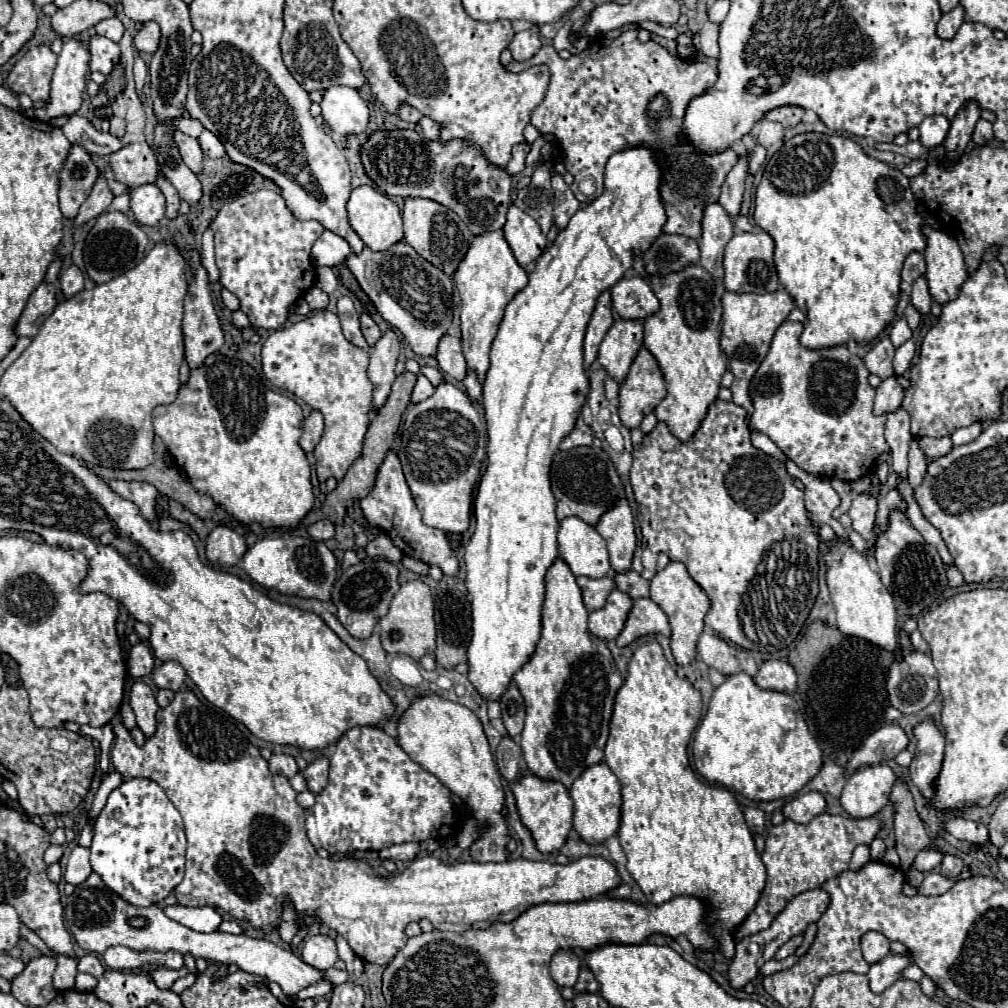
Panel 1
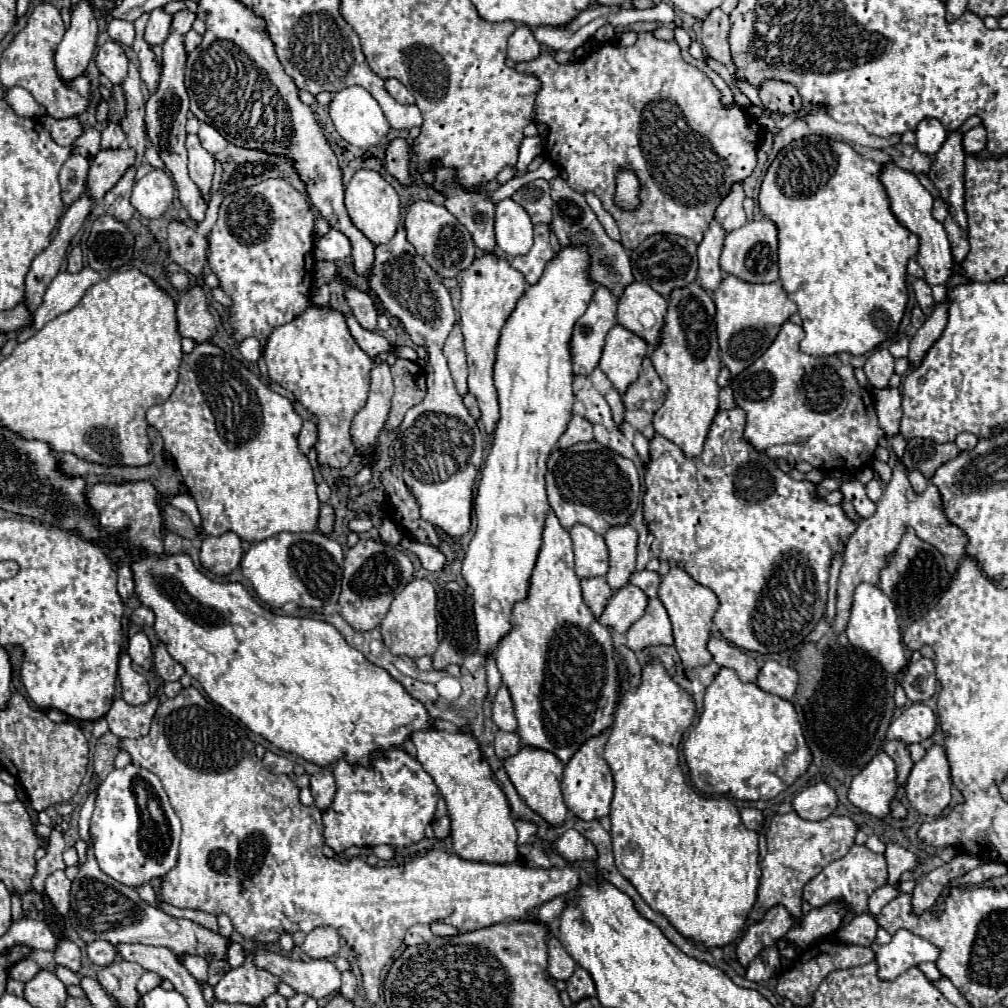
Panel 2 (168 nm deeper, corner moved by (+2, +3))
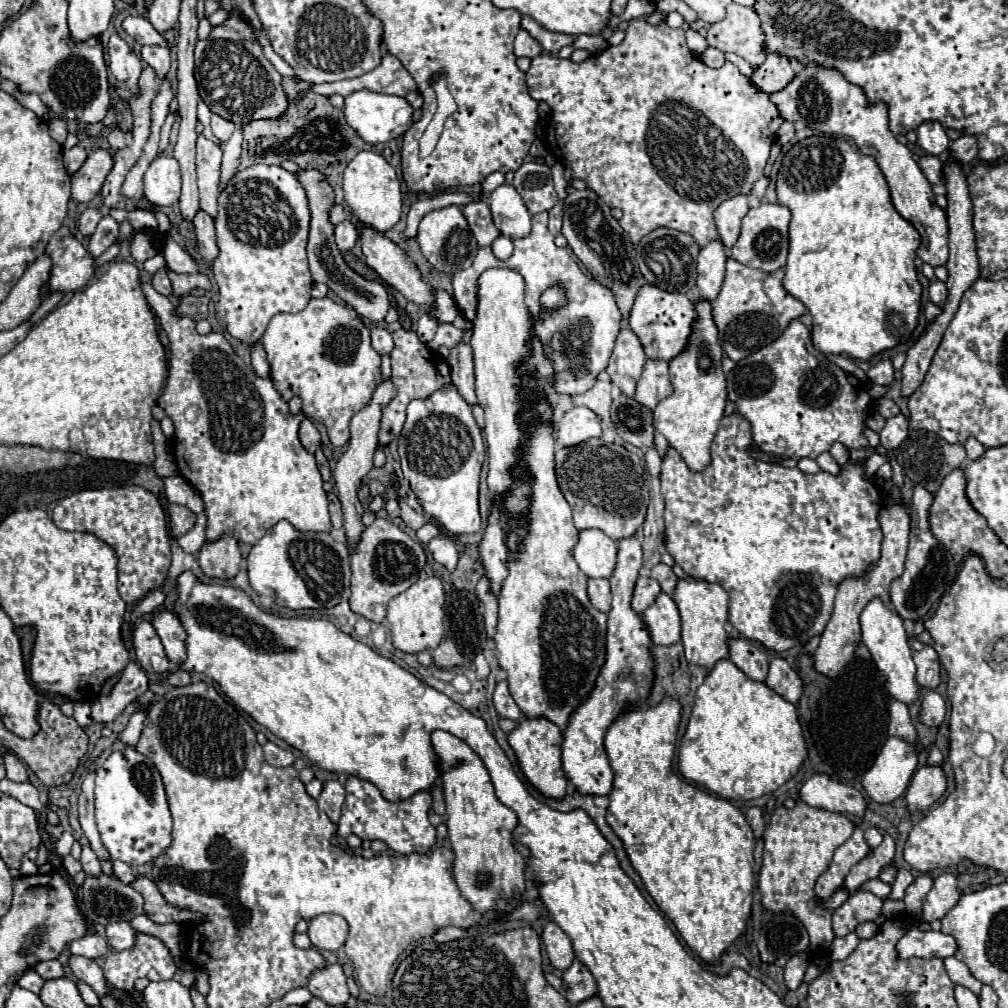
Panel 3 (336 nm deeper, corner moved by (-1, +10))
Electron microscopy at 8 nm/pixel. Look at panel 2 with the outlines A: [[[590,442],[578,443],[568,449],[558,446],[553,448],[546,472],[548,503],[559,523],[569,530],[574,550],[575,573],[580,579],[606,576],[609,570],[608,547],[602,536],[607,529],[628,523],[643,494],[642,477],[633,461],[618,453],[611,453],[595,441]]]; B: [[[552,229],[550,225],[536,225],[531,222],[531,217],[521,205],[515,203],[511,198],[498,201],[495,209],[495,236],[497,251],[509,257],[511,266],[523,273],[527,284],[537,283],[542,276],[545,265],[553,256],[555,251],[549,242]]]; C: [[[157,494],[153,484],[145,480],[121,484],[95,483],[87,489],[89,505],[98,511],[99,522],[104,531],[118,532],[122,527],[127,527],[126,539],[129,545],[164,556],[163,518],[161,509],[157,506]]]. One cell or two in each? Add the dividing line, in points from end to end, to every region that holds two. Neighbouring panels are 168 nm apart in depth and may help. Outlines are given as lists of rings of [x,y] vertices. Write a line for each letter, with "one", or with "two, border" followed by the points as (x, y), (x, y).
A: two, border (569, 529), (573, 524), (579, 522), (602, 535)
B: two, border (534, 226), (532, 245), (527, 252), (509, 258)
C: one

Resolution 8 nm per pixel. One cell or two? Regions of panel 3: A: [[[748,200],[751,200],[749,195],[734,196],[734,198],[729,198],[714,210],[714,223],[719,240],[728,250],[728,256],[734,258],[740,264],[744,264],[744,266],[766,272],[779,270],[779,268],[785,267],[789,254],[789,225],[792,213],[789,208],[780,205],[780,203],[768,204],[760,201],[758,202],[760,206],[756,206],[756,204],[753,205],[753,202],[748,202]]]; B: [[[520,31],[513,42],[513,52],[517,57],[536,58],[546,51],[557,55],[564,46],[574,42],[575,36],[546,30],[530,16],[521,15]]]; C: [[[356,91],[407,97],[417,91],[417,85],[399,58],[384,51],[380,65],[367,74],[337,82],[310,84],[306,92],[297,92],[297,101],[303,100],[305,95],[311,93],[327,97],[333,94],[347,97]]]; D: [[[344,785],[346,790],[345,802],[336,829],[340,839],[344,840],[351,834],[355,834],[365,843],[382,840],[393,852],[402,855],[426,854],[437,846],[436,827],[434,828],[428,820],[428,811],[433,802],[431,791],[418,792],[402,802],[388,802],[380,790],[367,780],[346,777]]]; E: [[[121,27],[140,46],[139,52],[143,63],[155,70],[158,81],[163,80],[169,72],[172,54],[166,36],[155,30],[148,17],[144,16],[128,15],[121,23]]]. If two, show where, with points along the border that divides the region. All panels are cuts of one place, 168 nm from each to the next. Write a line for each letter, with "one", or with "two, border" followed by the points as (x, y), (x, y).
A: two, border (752, 204), (741, 219), (740, 233), (737, 239), (728, 250)
B: two, border (521, 29), (525, 30), (543, 50)
C: one
D: one
E: two, border (140, 47), (146, 44), (167, 47)

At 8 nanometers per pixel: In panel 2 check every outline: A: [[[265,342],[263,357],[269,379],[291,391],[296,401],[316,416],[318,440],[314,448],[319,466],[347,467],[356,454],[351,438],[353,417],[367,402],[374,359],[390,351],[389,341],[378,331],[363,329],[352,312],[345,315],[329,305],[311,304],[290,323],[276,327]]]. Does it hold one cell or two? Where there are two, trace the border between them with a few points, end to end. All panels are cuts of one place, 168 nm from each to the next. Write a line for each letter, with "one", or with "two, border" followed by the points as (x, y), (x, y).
A: two, border (346, 315), (345, 323), (348, 333), (373, 359)

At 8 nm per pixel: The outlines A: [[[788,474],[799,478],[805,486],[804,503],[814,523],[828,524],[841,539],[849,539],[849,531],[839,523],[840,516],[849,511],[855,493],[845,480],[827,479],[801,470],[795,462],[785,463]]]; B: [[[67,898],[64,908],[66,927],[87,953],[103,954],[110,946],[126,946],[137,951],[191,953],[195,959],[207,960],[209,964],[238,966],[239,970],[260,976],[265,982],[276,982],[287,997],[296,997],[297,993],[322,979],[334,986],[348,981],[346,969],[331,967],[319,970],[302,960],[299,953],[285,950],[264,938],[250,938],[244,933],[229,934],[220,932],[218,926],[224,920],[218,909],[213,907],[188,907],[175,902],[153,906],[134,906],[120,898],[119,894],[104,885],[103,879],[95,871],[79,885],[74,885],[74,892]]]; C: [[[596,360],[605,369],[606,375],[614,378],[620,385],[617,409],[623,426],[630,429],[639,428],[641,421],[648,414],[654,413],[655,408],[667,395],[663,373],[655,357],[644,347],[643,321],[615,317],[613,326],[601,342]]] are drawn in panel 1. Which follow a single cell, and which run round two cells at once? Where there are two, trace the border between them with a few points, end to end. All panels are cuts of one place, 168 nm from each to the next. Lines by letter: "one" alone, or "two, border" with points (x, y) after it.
A: two, border (830, 479), (830, 486), (840, 500), (831, 512), (837, 519)
B: two, border (162, 906), (162, 911), (169, 917), (197, 931), (209, 932), (217, 929)
C: two, border (643, 347), (636, 353), (630, 363), (626, 377), (620, 385)

